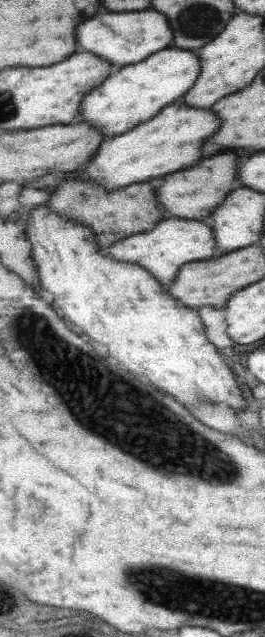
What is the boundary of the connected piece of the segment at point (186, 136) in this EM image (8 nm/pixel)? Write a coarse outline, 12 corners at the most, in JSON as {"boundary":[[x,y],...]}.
{"boundary":[[169,104],[104,140],[86,168],[106,190],[190,168],[218,128]]}

